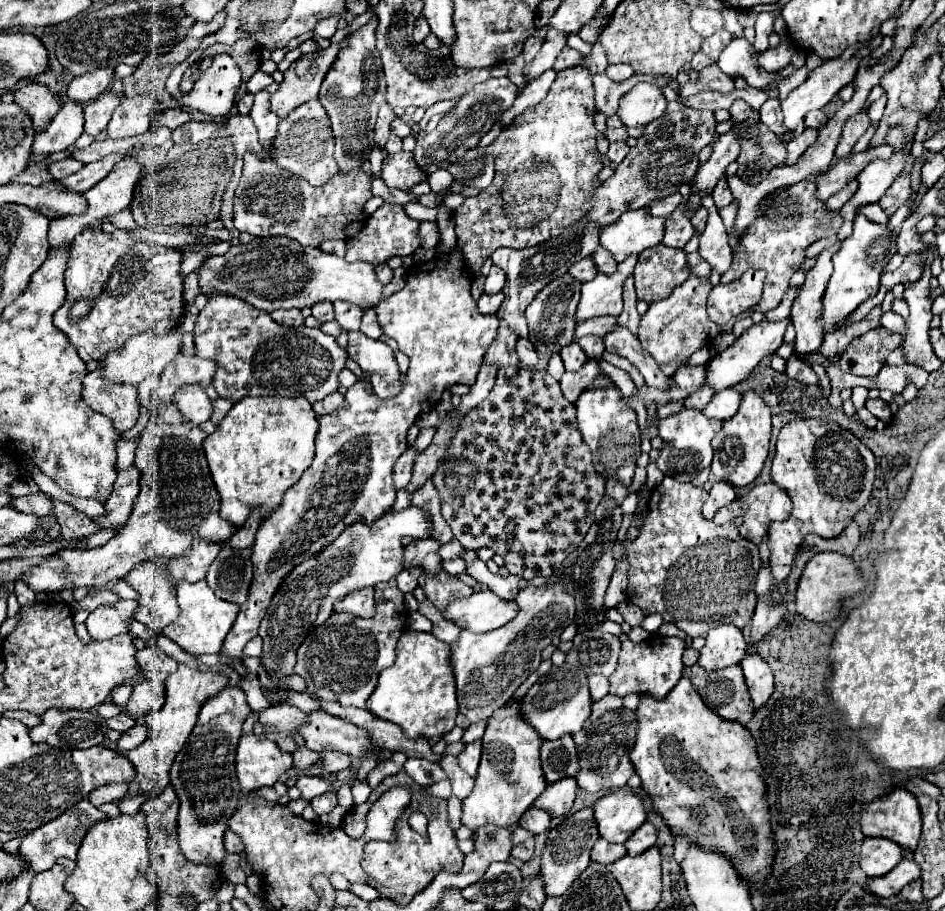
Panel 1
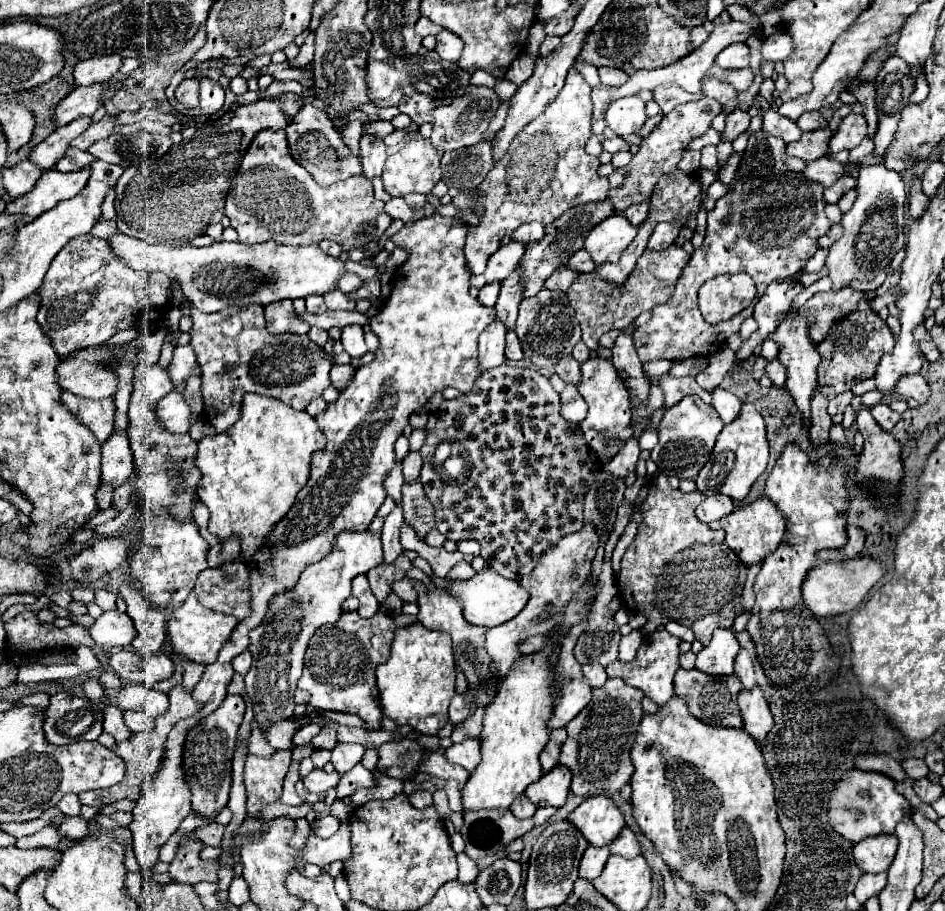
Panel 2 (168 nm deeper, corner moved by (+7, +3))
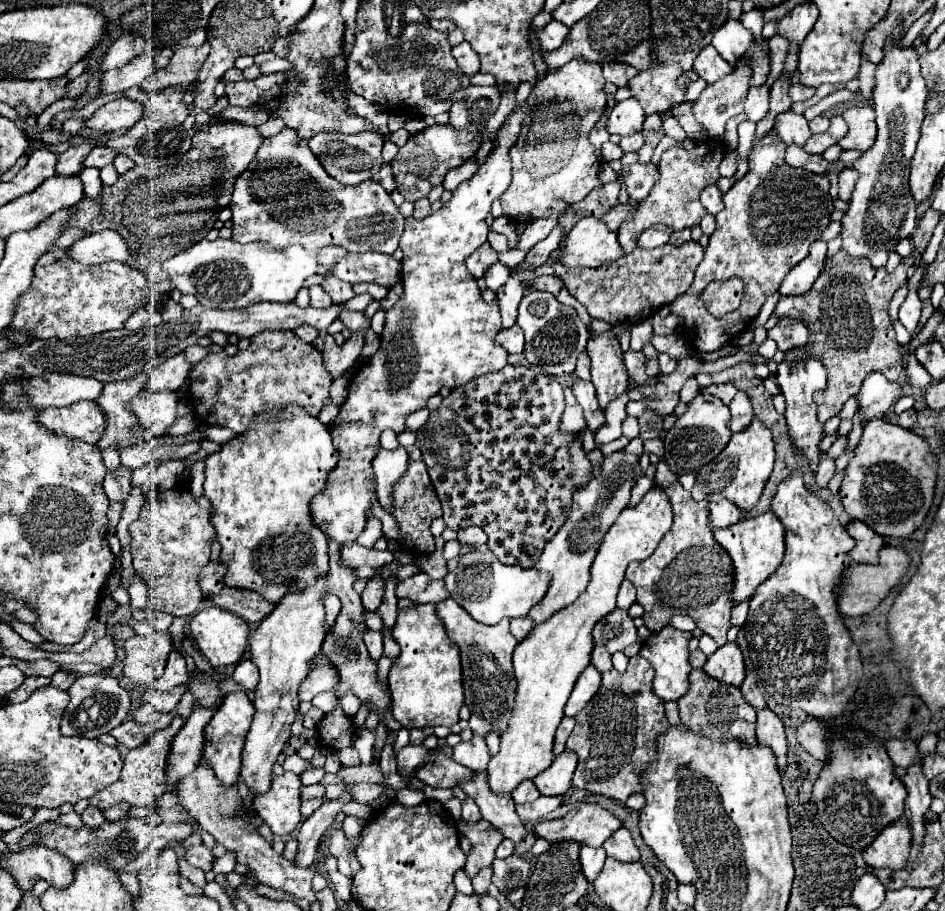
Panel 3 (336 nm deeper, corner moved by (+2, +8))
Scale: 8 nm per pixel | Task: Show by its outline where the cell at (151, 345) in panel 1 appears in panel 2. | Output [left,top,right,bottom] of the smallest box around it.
[56,360,116,398]

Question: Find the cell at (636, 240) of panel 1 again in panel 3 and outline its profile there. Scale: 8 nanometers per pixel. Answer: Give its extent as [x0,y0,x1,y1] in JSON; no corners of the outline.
[561,217,623,267]

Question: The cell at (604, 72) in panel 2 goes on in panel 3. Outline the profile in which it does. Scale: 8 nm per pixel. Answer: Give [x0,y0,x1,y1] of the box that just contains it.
[603,63,637,87]

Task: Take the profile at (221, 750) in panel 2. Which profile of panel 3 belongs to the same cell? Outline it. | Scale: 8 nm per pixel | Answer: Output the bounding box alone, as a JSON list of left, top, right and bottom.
[203,691,253,787]

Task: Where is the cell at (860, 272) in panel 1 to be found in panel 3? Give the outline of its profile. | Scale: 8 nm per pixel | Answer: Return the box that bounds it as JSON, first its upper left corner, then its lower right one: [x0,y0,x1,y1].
[841,41,927,269]

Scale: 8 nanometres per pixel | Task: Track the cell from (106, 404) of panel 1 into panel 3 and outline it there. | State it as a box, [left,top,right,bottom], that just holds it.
[39,401,107,443]

